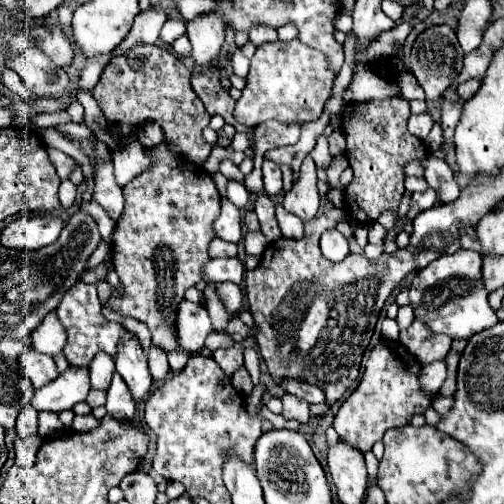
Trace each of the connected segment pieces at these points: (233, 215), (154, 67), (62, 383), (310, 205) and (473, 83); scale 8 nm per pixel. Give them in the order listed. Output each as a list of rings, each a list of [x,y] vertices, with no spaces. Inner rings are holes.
[[[222,200],[222,214],[218,216],[218,220],[214,222],[214,230],[216,236],[228,242],[238,242],[242,232],[240,232],[240,212],[238,208],[230,202],[230,200]]]
[[[138,44],[128,54],[116,56],[102,72],[92,96],[110,122],[128,122],[132,126],[142,126],[150,120],[158,122],[166,140],[178,146],[188,160],[198,166],[208,160],[212,146],[202,138],[202,130],[208,126],[210,114],[192,90],[190,70],[168,50],[154,44]]]
[[[68,366],[54,382],[36,390],[34,408],[38,412],[62,412],[78,402],[84,402],[90,392],[90,370],[86,366]]]
[[[308,156],[302,162],[298,182],[292,186],[290,192],[286,192],[286,196],[282,200],[284,210],[298,216],[304,222],[312,220],[318,214],[318,208],[320,208],[320,194],[318,194],[318,188],[316,188],[316,180],[318,178],[316,178],[314,162]]]
[[[466,80],[462,82],[460,86],[457,86],[456,92],[462,100],[468,100],[474,96],[474,92],[480,88],[480,82],[478,80]]]

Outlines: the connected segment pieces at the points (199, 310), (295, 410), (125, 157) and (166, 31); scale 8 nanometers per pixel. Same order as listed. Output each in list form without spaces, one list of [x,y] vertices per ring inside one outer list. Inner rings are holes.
[[[182,300],[176,312],[176,334],[180,348],[188,352],[198,352],[204,348],[206,336],[212,332],[210,316],[204,306]]]
[[[284,394],[282,396],[282,404],[284,404],[284,412],[282,416],[288,420],[298,420],[298,422],[308,422],[310,420],[310,406],[308,402],[292,396],[292,394]]]
[[[132,140],[124,148],[118,148],[114,152],[114,172],[120,186],[124,186],[128,180],[138,176],[148,166],[150,166],[150,158],[144,154],[138,140]]]
[[[168,18],[166,24],[162,26],[162,32],[160,32],[160,38],[168,44],[172,44],[176,38],[180,38],[182,34],[186,34],[186,26],[180,18]]]

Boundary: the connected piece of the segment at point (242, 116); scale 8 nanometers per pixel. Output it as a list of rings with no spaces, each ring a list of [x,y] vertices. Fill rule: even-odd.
[[[298,38],[290,42],[264,42],[250,60],[246,88],[236,102],[234,118],[248,128],[256,128],[266,120],[278,120],[282,124],[304,124],[318,120],[324,112],[326,100],[332,96],[334,80],[336,72],[330,68],[326,56],[302,44]]]

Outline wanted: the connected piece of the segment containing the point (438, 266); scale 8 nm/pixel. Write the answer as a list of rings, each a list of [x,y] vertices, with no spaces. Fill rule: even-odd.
[[[458,250],[456,254],[430,262],[414,276],[410,286],[410,304],[414,316],[428,324],[432,332],[450,338],[470,338],[498,322],[494,308],[488,304],[488,294],[490,292],[482,284],[482,256],[474,250]]]

